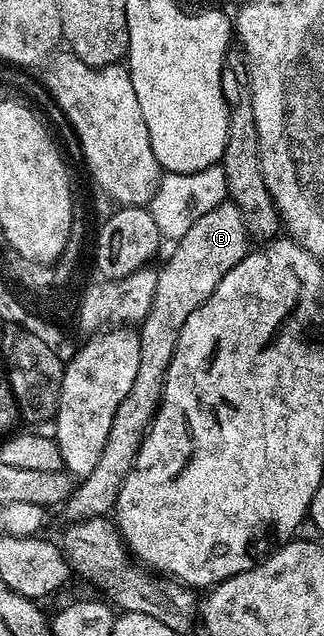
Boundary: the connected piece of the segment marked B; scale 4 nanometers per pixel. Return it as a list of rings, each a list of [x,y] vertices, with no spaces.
[[[225,200],[203,218],[196,219],[192,228],[173,242],[174,250],[170,258],[158,269],[156,295],[152,295],[152,307],[148,315],[140,322],[137,330],[140,343],[140,367],[136,371],[136,379],[132,382],[132,391],[124,395],[120,407],[116,407],[116,415],[112,419],[112,427],[108,431],[108,439],[104,443],[104,451],[100,451],[100,459],[96,467],[86,477],[77,482],[69,499],[64,502],[64,510],[71,522],[86,521],[89,517],[106,517],[113,510],[114,500],[122,486],[142,437],[158,410],[162,401],[162,384],[166,378],[168,363],[174,354],[176,339],[180,335],[180,327],[184,327],[184,319],[203,305],[216,291],[216,283],[236,267],[240,259],[248,252],[248,234],[239,209],[230,200]]]

